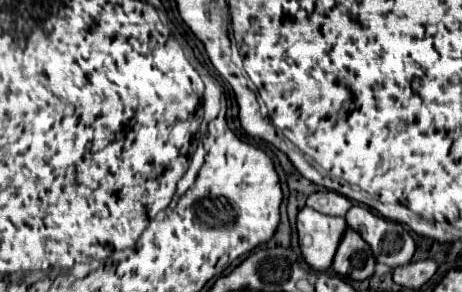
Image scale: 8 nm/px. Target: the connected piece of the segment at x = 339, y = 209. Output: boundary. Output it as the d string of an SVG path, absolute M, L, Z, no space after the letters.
M318 190L318 192L308 196L306 206L314 208L322 214L328 214L328 216L344 216L348 212L348 208L352 206L352 202L348 198L344 198L342 194L338 194L338 192Z

